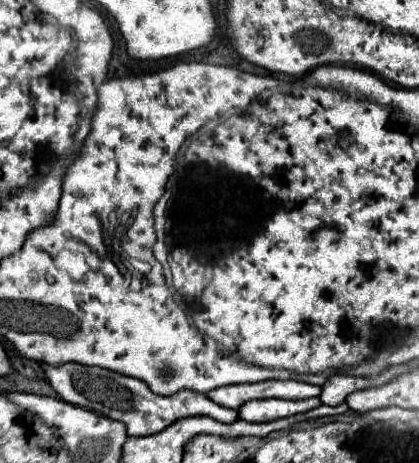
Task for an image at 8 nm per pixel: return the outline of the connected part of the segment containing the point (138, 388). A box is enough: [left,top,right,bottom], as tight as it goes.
[42,362,238,438]

